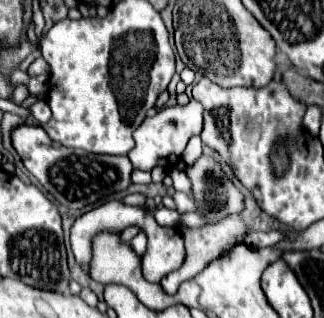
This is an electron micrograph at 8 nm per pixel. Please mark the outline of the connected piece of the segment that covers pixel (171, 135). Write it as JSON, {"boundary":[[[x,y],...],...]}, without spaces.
{"boundary":[[[189,100],[185,106],[167,106],[159,110],[155,116],[145,118],[145,122],[135,130],[135,148],[129,152],[129,160],[137,170],[151,170],[155,166],[161,166],[165,170],[171,170],[181,160],[181,154],[189,142],[191,136],[201,134],[203,130],[203,104],[197,100]]]}

